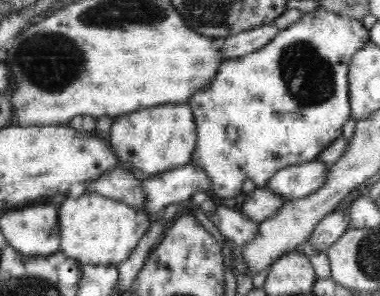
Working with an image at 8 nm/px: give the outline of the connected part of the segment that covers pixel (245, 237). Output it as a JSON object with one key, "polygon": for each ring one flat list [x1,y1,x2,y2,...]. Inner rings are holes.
{"polygon":[[223,203,216,204,214,211,207,214,216,229,228,240,239,247,250,243,258,234,259,222,248,219,236,207,230,208]]}

